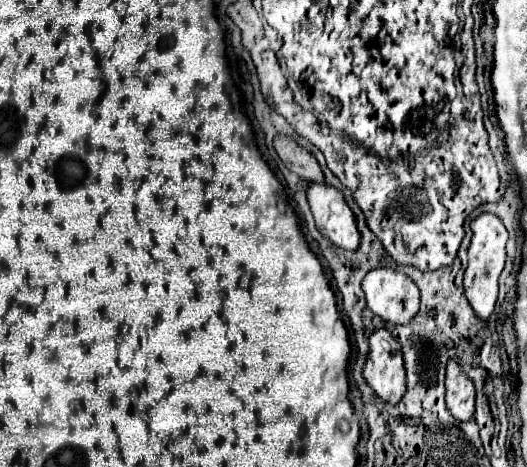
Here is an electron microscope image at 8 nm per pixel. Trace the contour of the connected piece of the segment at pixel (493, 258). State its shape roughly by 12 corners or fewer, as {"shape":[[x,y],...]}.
{"shape":[[494,214],[472,222],[464,292],[486,322],[498,300],[508,232]]}

